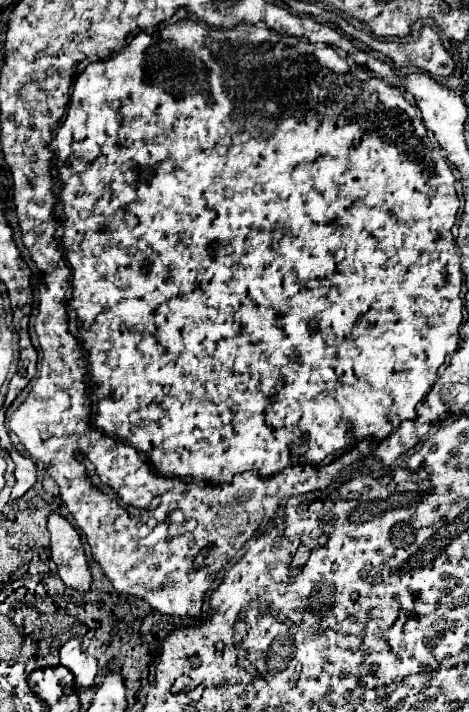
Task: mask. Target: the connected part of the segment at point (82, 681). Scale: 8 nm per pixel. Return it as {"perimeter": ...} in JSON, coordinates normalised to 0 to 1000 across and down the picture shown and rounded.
{"perimeter":[[[149,896],[128,910],[128,933],[154,944],[166,966],[200,963],[200,952],[209,947],[209,930],[200,921],[179,919],[171,913],[171,896]]]}

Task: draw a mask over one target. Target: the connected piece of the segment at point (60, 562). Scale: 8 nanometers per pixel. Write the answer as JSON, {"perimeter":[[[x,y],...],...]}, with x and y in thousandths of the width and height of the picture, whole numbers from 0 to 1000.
{"perimeter":[[[119,719],[107,722],[102,728],[102,744],[107,744],[111,787],[124,795],[124,806],[132,817],[166,831],[188,831],[196,809],[183,792],[183,781],[166,747],[136,725]]]}

